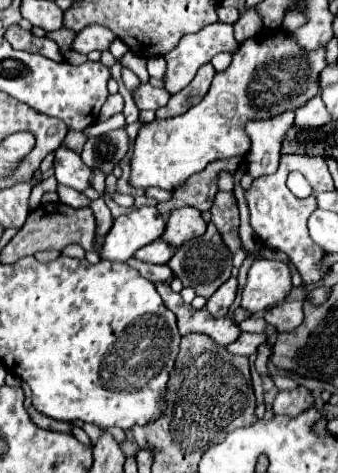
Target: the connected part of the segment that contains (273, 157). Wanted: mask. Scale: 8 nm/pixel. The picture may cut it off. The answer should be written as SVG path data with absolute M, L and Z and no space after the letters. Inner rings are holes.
M287 111L287 113L273 117L271 121L249 121L247 123L245 129L253 145L245 159L243 173L249 173L253 179L275 173L275 169L279 167L279 157L281 157L279 153L281 141L283 141L285 131L293 123L293 117L295 113Z

